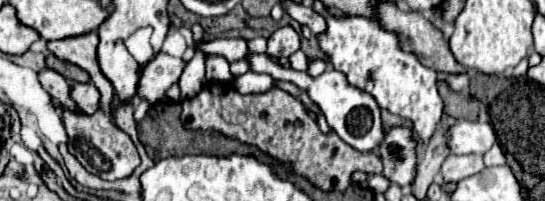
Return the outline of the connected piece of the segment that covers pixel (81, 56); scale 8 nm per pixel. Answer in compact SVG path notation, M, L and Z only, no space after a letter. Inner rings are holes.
M90 31L90 33L78 35L78 37L66 37L66 39L58 39L58 41L48 41L46 47L58 59L74 63L80 69L84 69L90 75L92 83L98 87L100 95L102 95L102 109L112 109L114 87L104 77L104 73L98 69L98 59L96 59L98 33Z

